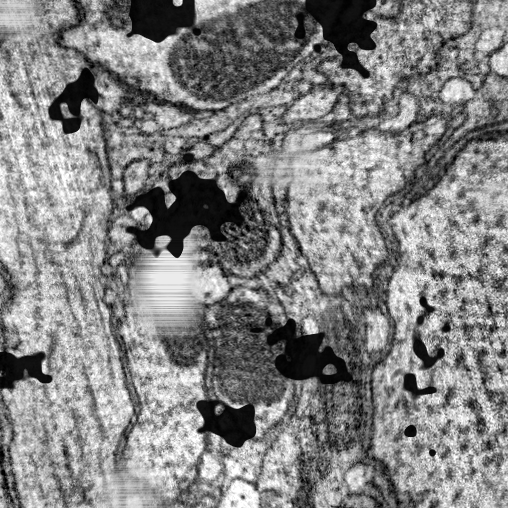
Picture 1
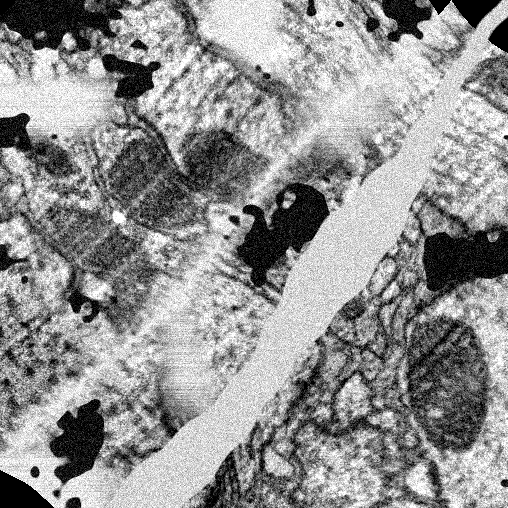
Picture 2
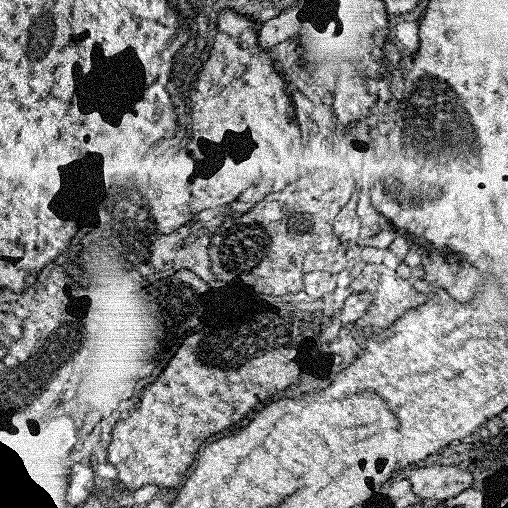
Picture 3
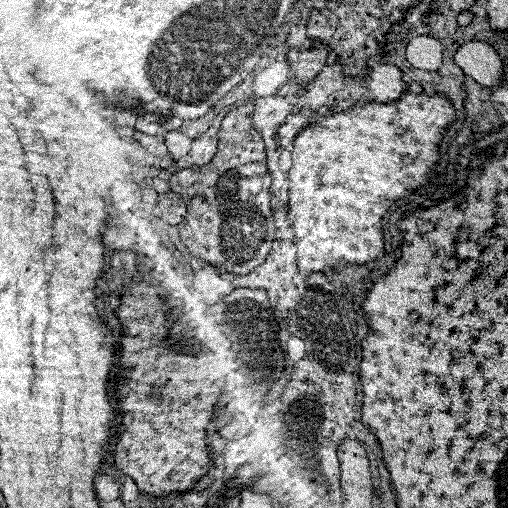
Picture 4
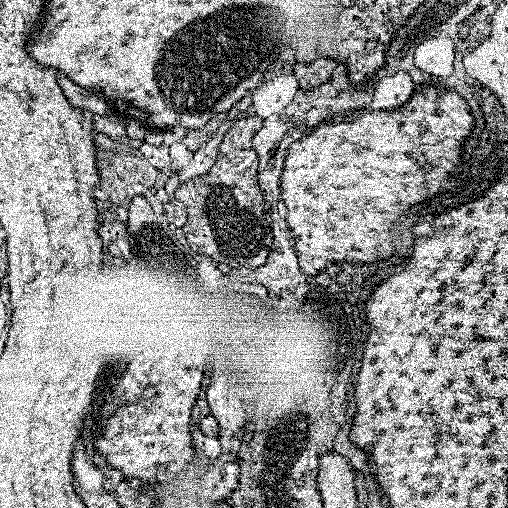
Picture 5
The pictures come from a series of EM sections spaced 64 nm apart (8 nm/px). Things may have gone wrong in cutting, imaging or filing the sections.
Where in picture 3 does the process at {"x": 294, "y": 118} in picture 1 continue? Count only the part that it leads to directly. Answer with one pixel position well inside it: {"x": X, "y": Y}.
{"x": 351, "y": 98}

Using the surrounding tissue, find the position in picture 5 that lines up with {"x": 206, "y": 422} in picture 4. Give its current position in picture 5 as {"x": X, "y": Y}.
{"x": 192, "y": 410}

